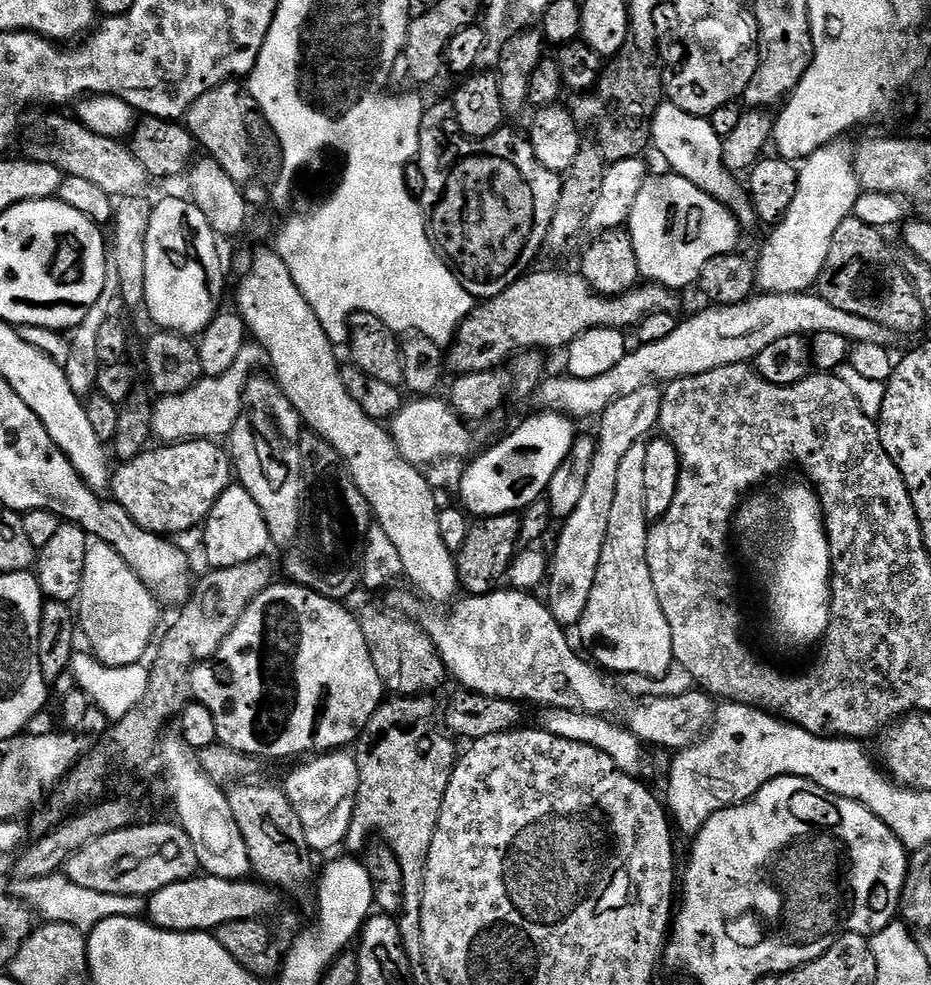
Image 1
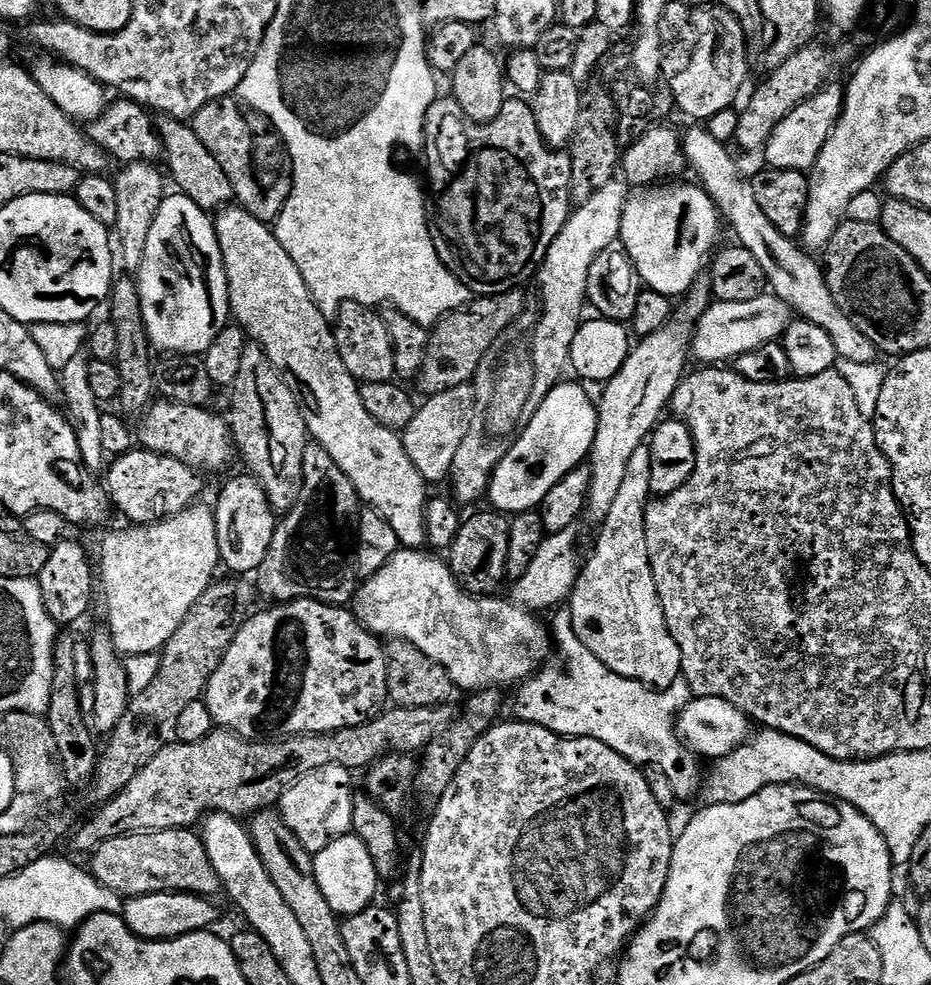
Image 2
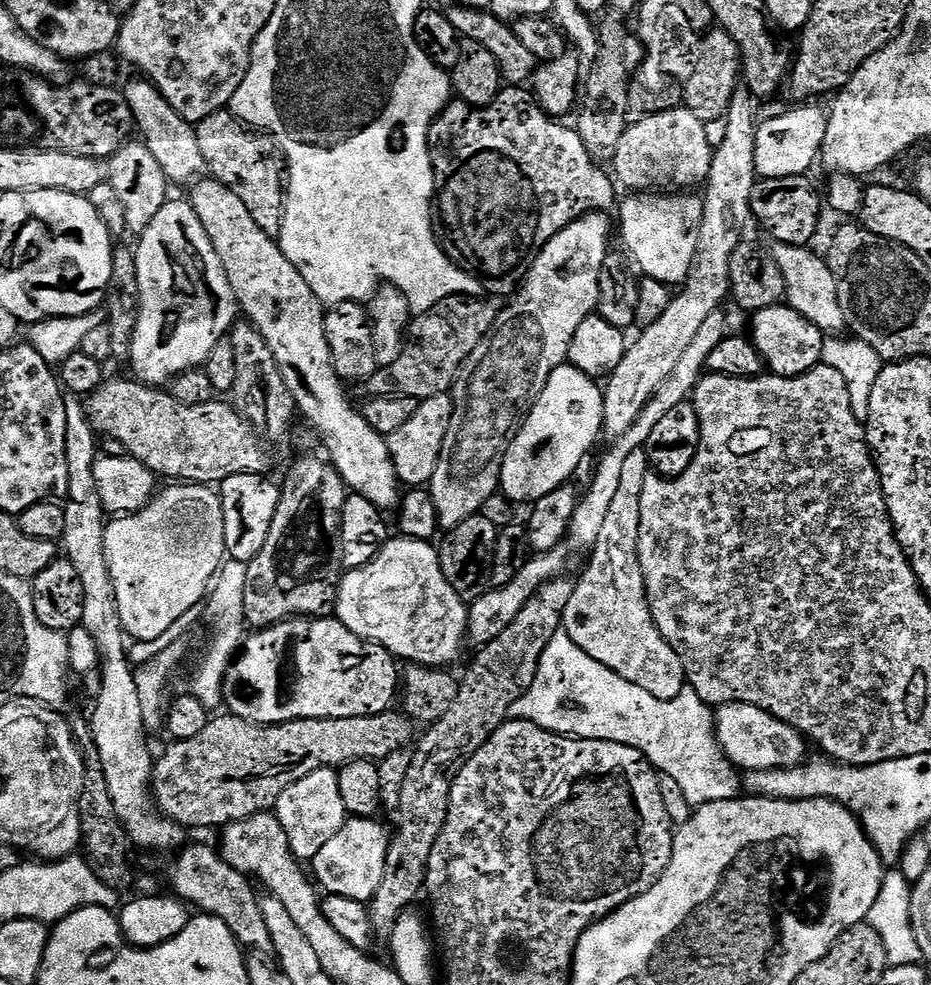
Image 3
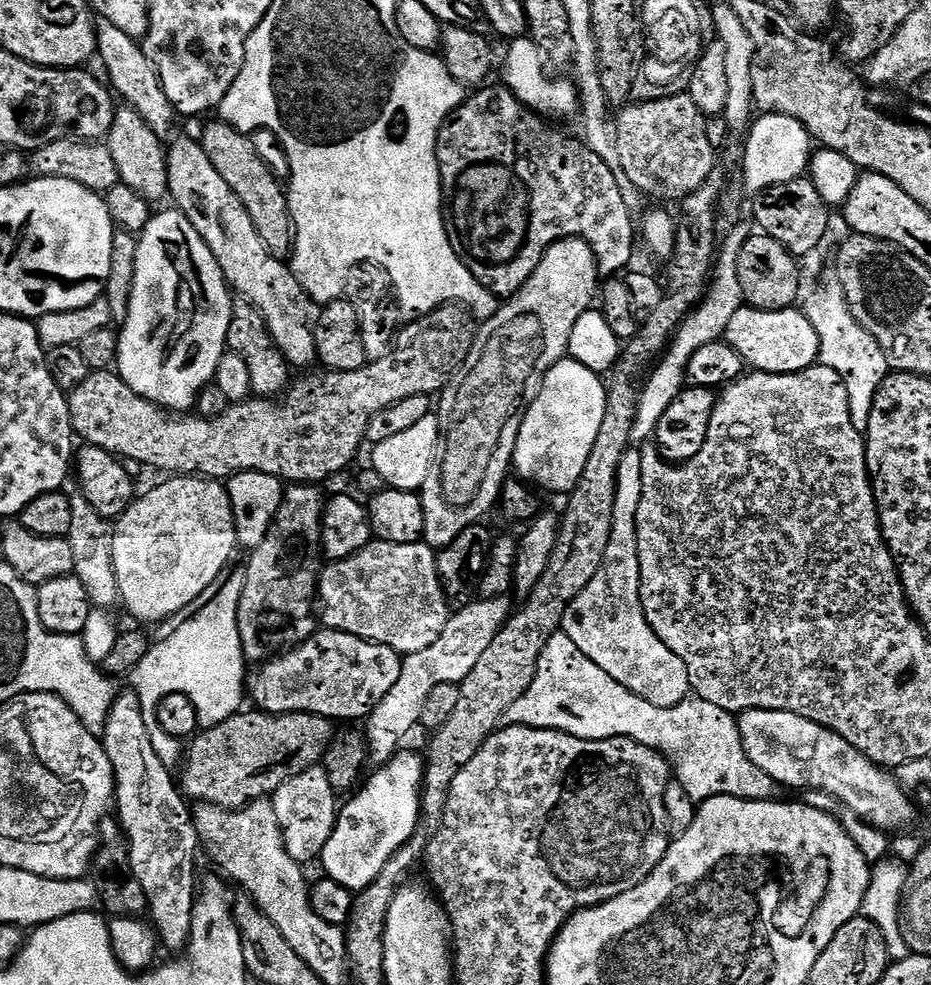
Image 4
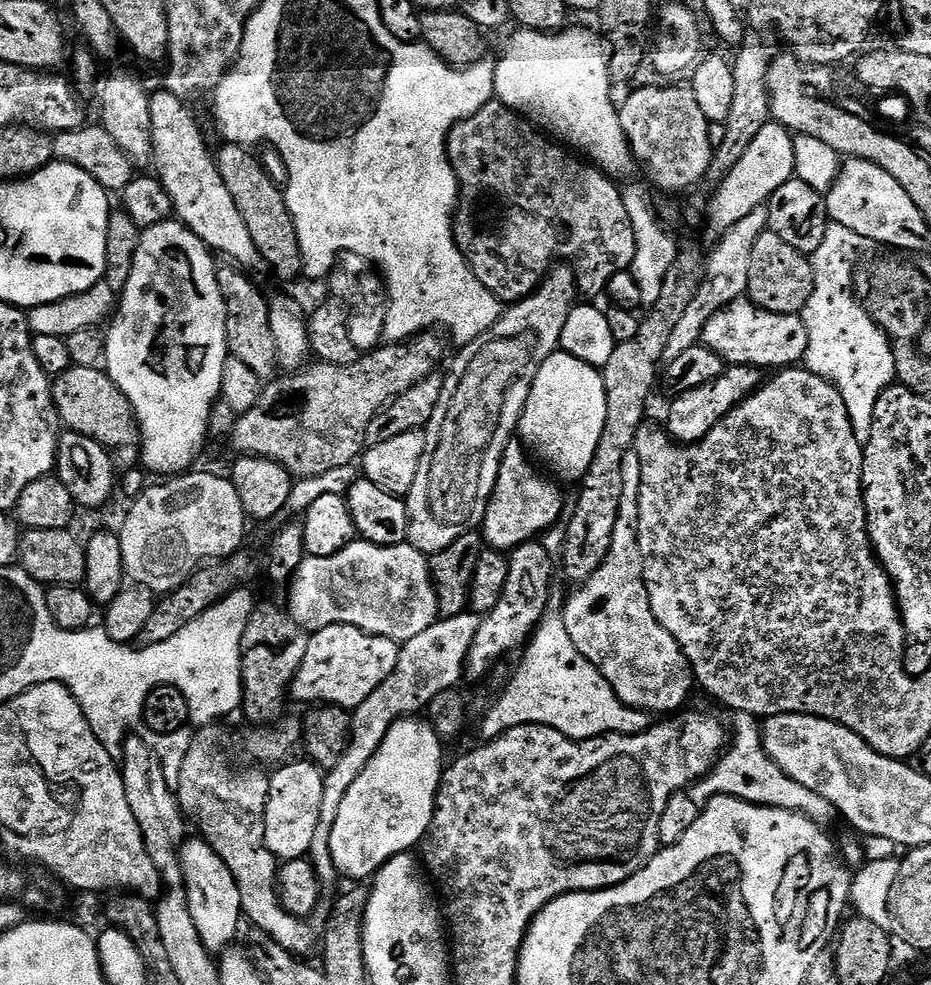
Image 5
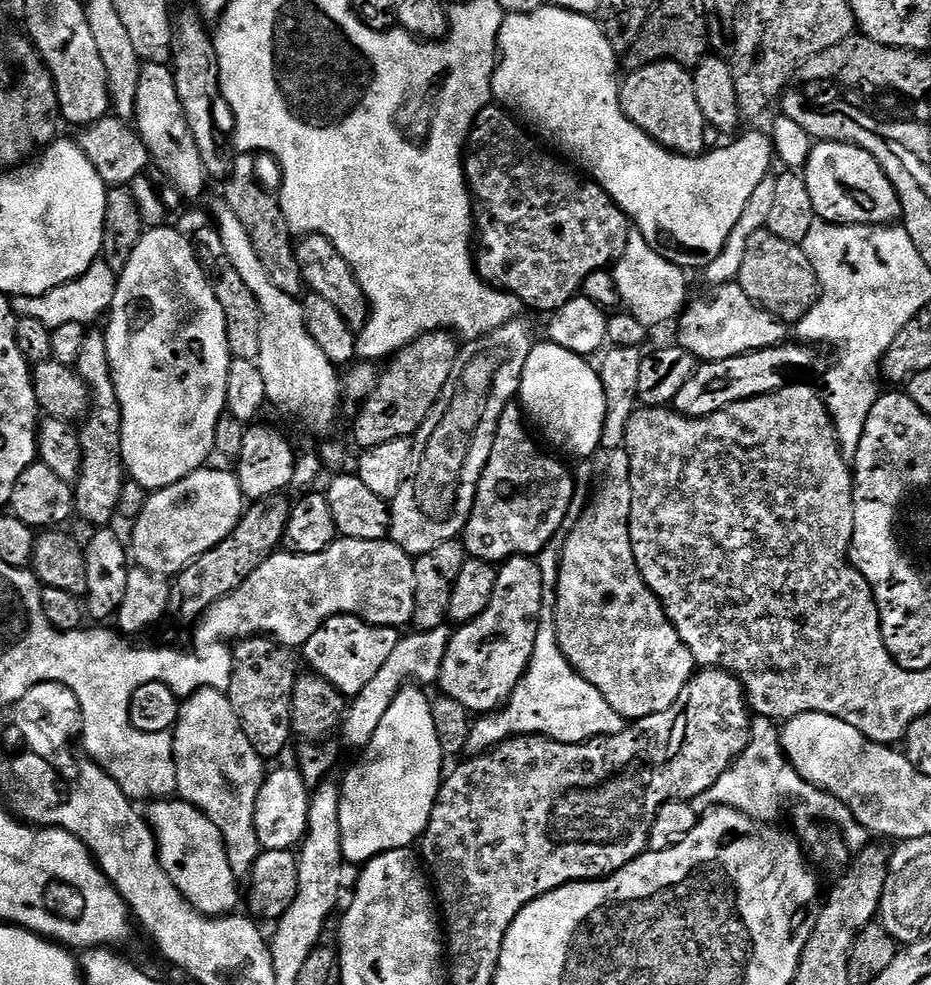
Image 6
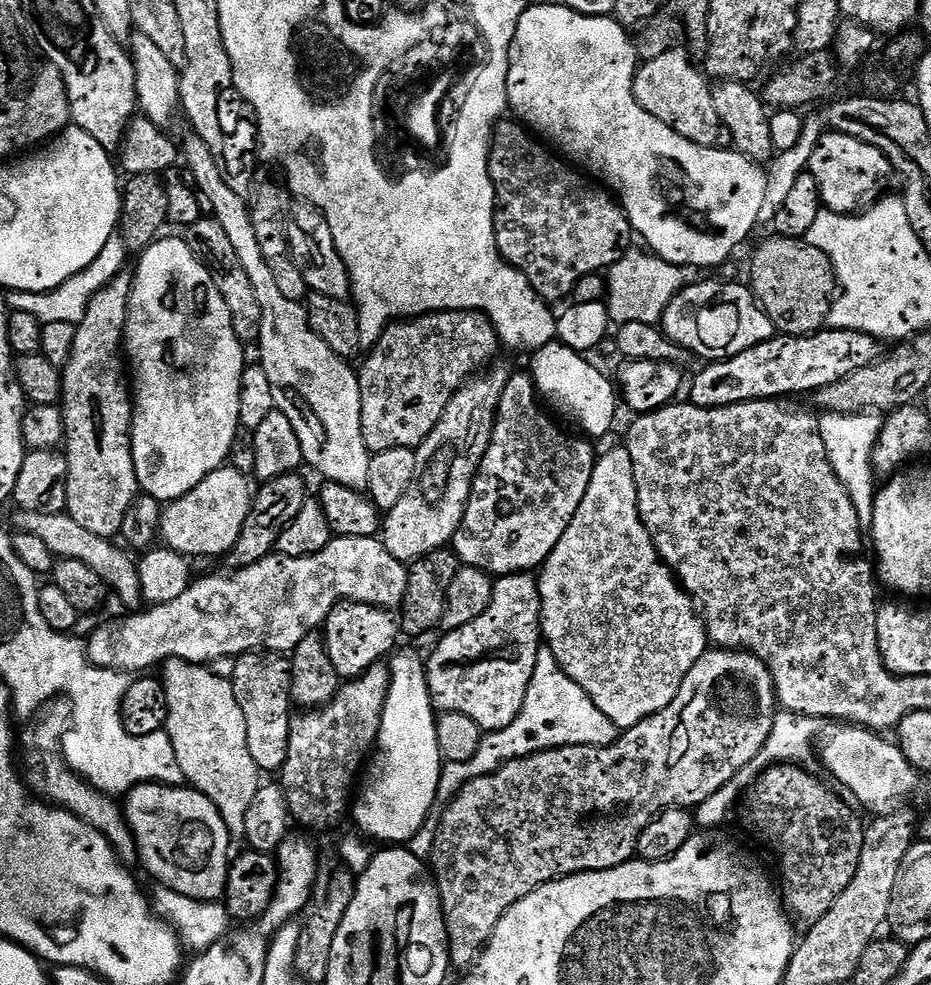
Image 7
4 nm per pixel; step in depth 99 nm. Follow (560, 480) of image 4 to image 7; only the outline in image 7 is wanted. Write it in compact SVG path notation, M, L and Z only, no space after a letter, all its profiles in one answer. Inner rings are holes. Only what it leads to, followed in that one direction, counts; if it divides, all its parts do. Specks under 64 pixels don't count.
M558 340L552 341L531 355L530 375L537 391L556 402L572 414L582 426L583 435L588 438L604 436L611 430L616 418L618 392L615 385L590 362L585 355L573 351Z

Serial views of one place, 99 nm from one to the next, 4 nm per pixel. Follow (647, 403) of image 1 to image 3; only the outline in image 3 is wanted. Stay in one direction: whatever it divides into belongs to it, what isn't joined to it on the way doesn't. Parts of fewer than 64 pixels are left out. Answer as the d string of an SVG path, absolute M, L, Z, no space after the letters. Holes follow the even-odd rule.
M744 86L737 87L726 113L724 137L715 145L712 165L706 181L708 193L703 193L704 217L700 223L698 246L694 262L687 272L687 278L666 308L664 314L654 324L645 327L638 340L625 349L622 362L618 364L607 379L603 391L603 431L619 434L633 425L638 414L645 408L653 393L668 380L671 371L678 366L683 351L690 346L694 334L702 327L702 322L710 318L721 307L720 303L730 296L728 278L730 258L742 242L740 231L747 226L752 216L750 194L758 179L758 157L756 155L756 130L758 127L758 108L754 97Z

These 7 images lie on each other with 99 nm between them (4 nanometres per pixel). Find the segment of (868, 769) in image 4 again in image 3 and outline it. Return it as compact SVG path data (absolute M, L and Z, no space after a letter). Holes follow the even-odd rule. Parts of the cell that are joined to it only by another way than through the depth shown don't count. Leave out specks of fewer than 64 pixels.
M721 704L714 712L714 735L721 750L737 769L765 772L775 768L799 768L810 749L809 741L796 728L774 718L758 706Z

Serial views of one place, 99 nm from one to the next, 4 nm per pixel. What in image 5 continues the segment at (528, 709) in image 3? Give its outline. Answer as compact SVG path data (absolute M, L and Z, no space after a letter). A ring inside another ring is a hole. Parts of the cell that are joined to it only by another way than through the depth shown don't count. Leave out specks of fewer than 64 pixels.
M556 598L549 599L548 608L544 611L540 623L536 625L536 630L523 649L522 655L524 655L524 661L521 662L520 669L480 724L481 741L493 740L512 728L527 724L541 724L547 728L556 728L571 740L593 740L596 736L609 734L635 736L637 732L644 732L650 726L649 713L623 704L618 694L614 694L610 682L606 682L604 675L580 653L578 646L570 642L570 634L566 634L562 604L561 601L556 601ZM737 712L731 717L730 728L736 733L731 733L730 743L726 751L717 760L716 765L703 780L697 780L691 785L690 795L698 805L705 805L716 796L733 796L751 804L762 804L769 808L785 808L791 812L802 812L816 824L828 826L832 819L837 819L838 813L826 798L814 794L814 790L806 790L806 786L798 786L774 763L764 749L762 724L757 717Z

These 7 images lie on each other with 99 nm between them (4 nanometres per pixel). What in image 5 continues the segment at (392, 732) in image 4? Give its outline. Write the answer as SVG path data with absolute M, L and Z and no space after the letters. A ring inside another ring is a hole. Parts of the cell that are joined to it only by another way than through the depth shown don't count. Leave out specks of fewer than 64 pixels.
M466 610L454 618L437 619L436 623L430 626L430 630L422 630L422 634L403 641L398 662L390 678L386 678L386 682L382 682L382 686L378 686L378 690L374 690L374 694L370 694L370 698L366 698L366 702L362 702L362 706L352 712L350 746L346 746L346 754L338 760L338 766L327 769L324 777L322 814L318 830L314 830L310 853L314 870L325 889L334 887L336 880L338 881L334 858L330 852L330 830L334 830L334 818L338 818L338 810L346 798L346 790L354 786L358 774L362 774L370 758L378 754L378 746L382 746L382 738L386 738L394 722L423 713L428 703L438 698L438 694L459 685L460 676L462 680L466 672L470 646L474 646L480 621L481 617L477 613Z

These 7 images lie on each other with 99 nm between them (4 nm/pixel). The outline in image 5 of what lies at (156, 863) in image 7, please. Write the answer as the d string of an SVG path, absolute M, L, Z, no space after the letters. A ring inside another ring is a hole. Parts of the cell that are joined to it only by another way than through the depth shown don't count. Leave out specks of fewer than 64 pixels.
M202 838L185 839L180 848L180 865L184 875L184 888L188 891L188 905L190 914L194 918L194 926L198 926L198 934L202 942L213 954L220 954L233 943L236 931L242 924L242 898L238 894L238 886L234 882L234 874L218 858L216 851L212 849Z

